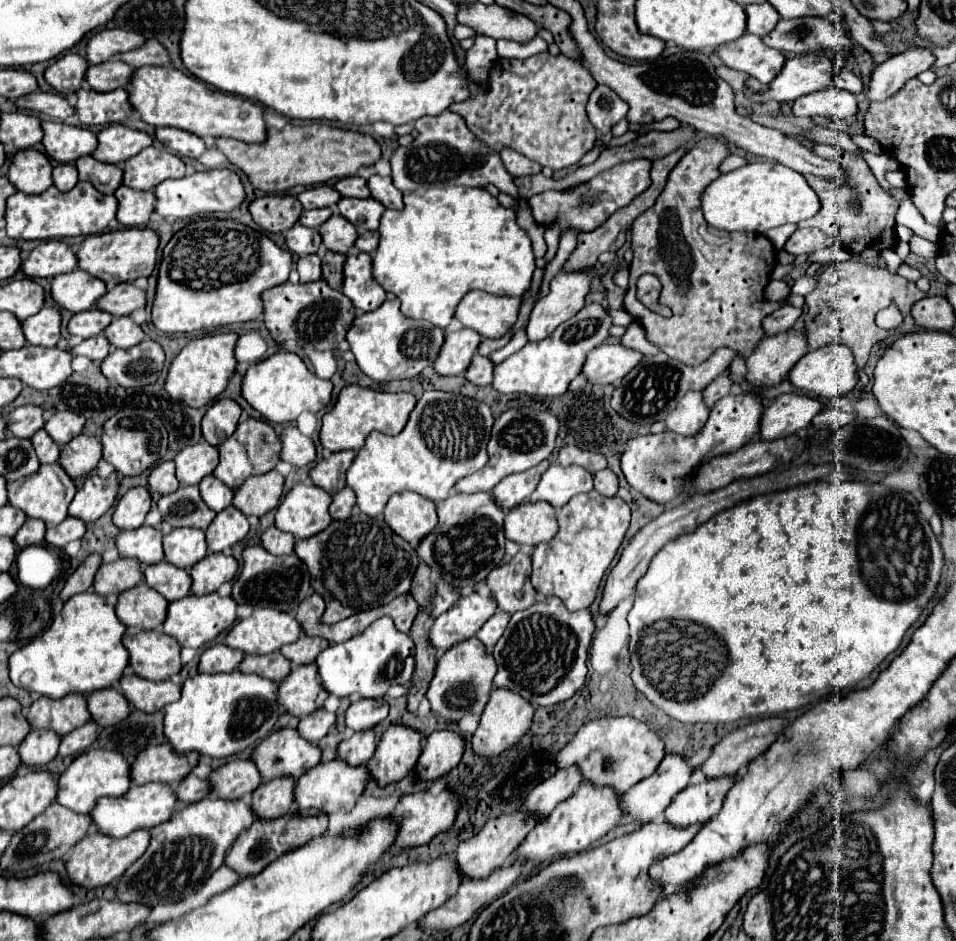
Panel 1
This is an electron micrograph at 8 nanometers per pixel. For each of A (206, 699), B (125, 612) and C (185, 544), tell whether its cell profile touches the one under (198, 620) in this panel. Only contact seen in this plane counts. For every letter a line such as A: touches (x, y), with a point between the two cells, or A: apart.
A: apart
B: touches (165, 615)
C: apart

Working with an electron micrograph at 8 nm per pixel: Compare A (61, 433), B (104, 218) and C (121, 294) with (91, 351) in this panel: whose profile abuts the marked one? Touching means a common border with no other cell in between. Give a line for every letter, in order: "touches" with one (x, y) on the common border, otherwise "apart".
A: apart
B: apart
C: apart

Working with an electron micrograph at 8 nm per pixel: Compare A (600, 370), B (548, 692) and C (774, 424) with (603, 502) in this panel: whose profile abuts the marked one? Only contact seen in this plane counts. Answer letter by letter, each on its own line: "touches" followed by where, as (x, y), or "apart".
A: apart
B: touches (563, 603)
C: apart

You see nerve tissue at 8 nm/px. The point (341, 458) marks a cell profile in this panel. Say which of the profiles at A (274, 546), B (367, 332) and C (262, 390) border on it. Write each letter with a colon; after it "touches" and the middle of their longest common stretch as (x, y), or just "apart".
A: apart
B: apart
C: apart

